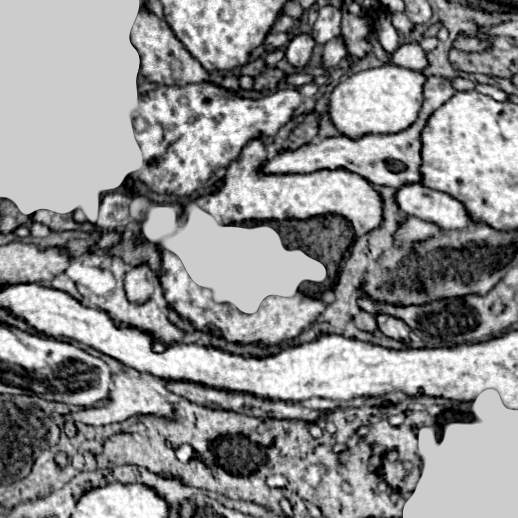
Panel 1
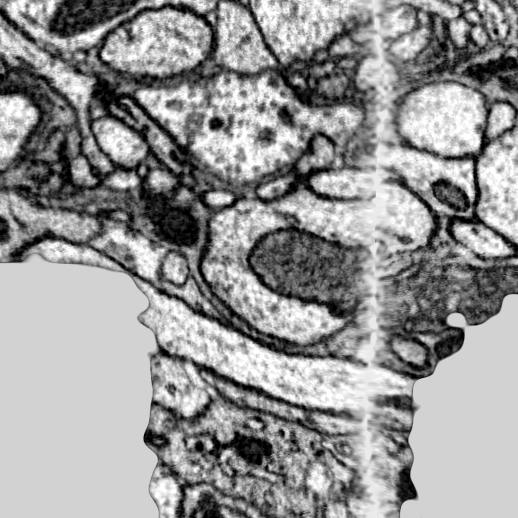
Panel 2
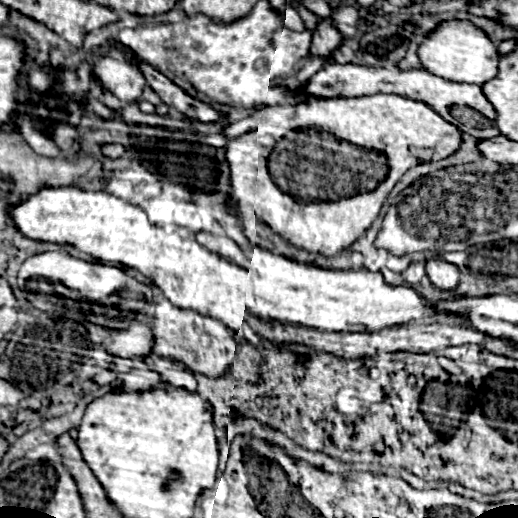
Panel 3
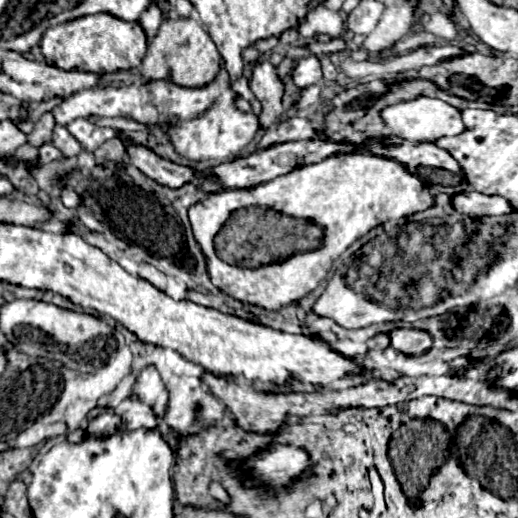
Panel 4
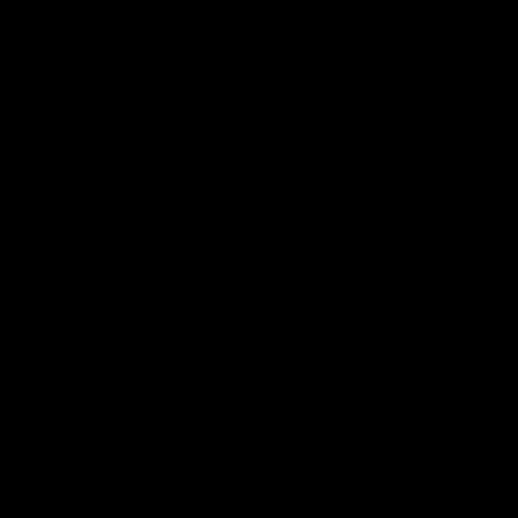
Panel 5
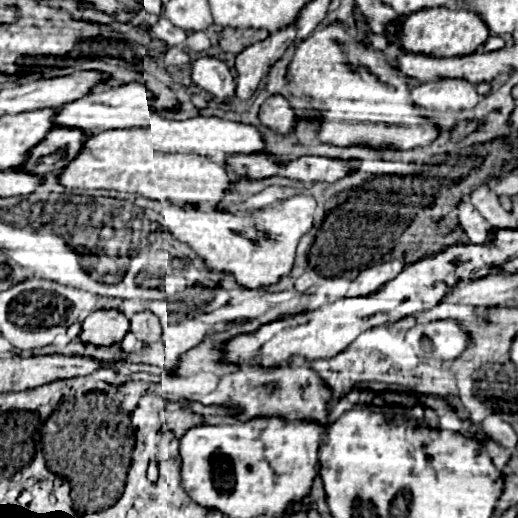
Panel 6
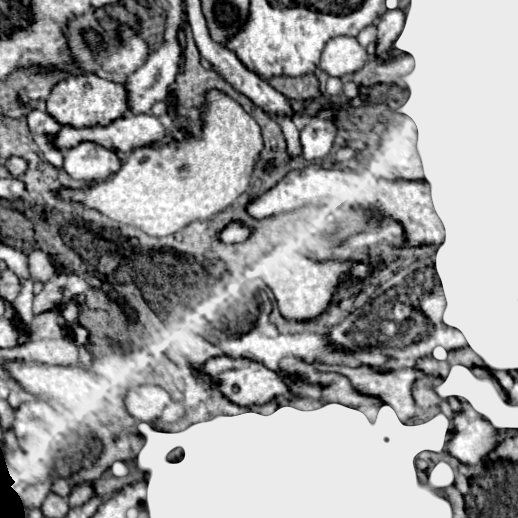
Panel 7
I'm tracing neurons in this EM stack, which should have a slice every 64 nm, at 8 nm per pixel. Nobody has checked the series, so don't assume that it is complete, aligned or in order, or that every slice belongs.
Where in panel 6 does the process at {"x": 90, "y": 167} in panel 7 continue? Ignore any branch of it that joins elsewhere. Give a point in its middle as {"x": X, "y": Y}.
{"x": 452, "y": 96}

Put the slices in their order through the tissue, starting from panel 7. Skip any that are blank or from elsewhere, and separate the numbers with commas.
7, 6, 4, 3, 2, 1

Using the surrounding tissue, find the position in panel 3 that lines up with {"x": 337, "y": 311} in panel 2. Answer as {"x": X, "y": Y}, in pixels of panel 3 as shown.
{"x": 365, "y": 212}

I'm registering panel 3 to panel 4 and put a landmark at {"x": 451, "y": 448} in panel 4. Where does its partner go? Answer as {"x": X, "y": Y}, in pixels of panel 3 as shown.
{"x": 490, "y": 408}

